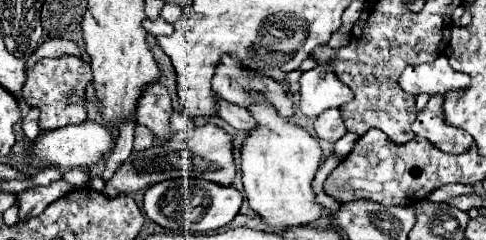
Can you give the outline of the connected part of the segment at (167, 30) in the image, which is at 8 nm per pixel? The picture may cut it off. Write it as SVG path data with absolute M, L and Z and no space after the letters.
M155 18L155 20L143 20L143 28L153 34L153 36L161 36L161 34L171 34L173 26L169 22L165 22L163 18Z

